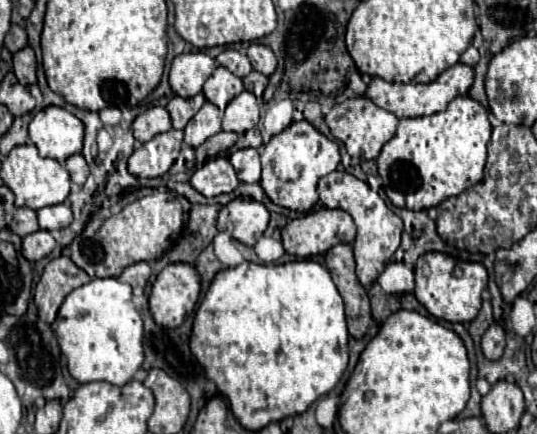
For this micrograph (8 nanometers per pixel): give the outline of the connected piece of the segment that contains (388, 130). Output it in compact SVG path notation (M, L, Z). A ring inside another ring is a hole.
M356 97L356 99L348 99L344 103L334 105L330 109L330 113L324 117L324 121L326 121L330 133L344 143L348 155L354 161L376 159L378 153L382 151L382 147L392 139L392 135L396 133L396 127L398 127L398 117L396 115L376 107L366 97Z

